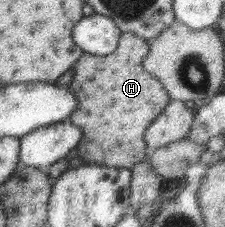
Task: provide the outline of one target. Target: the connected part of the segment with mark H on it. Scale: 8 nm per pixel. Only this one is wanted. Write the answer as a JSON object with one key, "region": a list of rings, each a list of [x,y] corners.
{"region":[[[122,33],[112,54],[106,56],[84,54],[74,64],[74,78],[70,90],[78,98],[78,106],[70,114],[69,119],[74,122],[74,126],[80,126],[84,132],[76,150],[78,150],[78,157],[82,157],[87,164],[131,169],[148,156],[149,150],[144,138],[145,130],[164,110],[164,107],[168,106],[171,98],[163,84],[143,69],[142,63],[149,51],[147,41],[134,33]]]}

